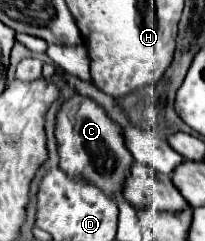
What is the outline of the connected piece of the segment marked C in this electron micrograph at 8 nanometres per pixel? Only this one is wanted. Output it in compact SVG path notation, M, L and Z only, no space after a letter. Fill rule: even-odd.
M74 94L58 110L54 134L58 140L60 168L64 172L82 174L86 180L100 186L108 196L114 196L114 192L122 192L122 184L134 158L124 144L120 128L108 118L102 106L98 106L88 96Z

